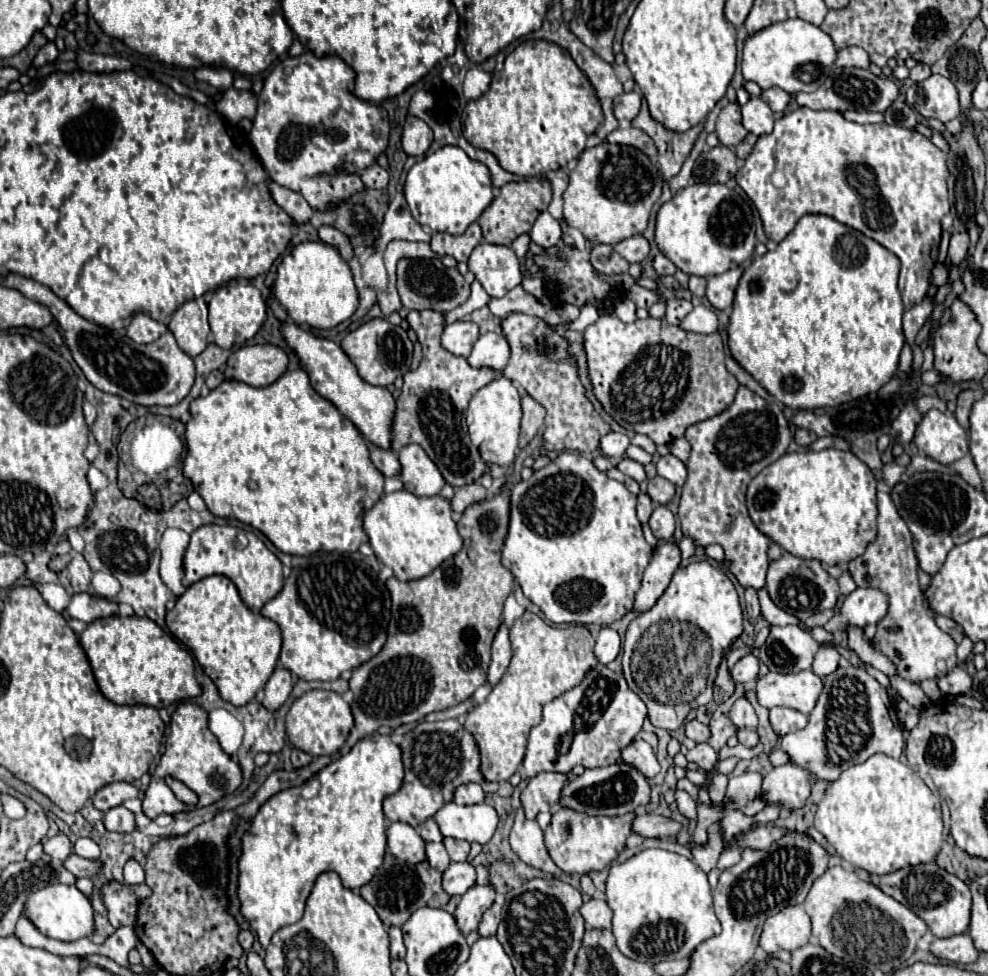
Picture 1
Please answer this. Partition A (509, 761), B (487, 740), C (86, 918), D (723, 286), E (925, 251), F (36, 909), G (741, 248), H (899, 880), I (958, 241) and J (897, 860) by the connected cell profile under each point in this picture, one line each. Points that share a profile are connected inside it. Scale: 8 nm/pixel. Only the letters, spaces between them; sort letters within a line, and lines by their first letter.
A B
C F
D
E
G
H
I
J

